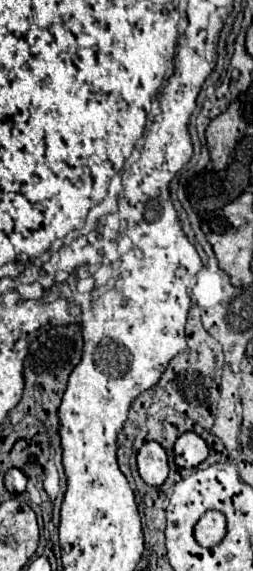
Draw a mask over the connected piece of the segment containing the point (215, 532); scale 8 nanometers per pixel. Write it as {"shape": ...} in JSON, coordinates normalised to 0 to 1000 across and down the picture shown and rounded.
{"shape":[[[822,893],[798,900],[767,921],[767,942],[806,960],[846,960],[893,935],[893,907],[862,893]]]}

